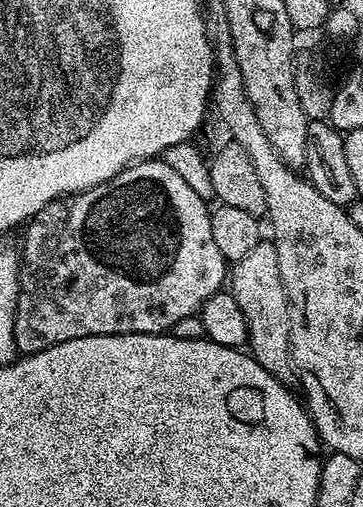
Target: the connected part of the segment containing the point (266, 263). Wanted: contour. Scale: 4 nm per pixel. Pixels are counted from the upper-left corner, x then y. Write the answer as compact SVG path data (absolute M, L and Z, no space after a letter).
M263 240L244 256L244 260L233 263L228 274L228 290L234 295L240 312L248 324L249 353L276 380L290 384L295 381L294 358L290 355L290 301L280 280L280 256L276 256L273 241Z

